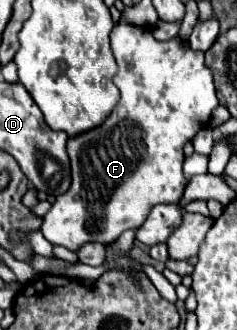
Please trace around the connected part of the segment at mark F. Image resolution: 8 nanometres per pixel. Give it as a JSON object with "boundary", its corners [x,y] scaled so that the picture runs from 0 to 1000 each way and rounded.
{"boundary":[[[494,70],[460,112],[502,197],[502,221],[477,233],[477,252],[511,276],[511,306],[435,379],[283,427],[308,555],[274,591],[241,597],[241,615],[224,615],[173,682],[173,706],[215,742],[257,742],[291,761],[333,761],[359,736],[477,736],[519,700],[595,688],[654,621],[747,615],[789,561],[764,512],[781,482],[772,439],[814,421],[823,397],[873,385],[890,336],[924,318],[899,221],[865,197],[857,161],[814,155],[797,130],[764,130],[747,118],[679,130],[646,118],[629,88],[544,70]]]}

